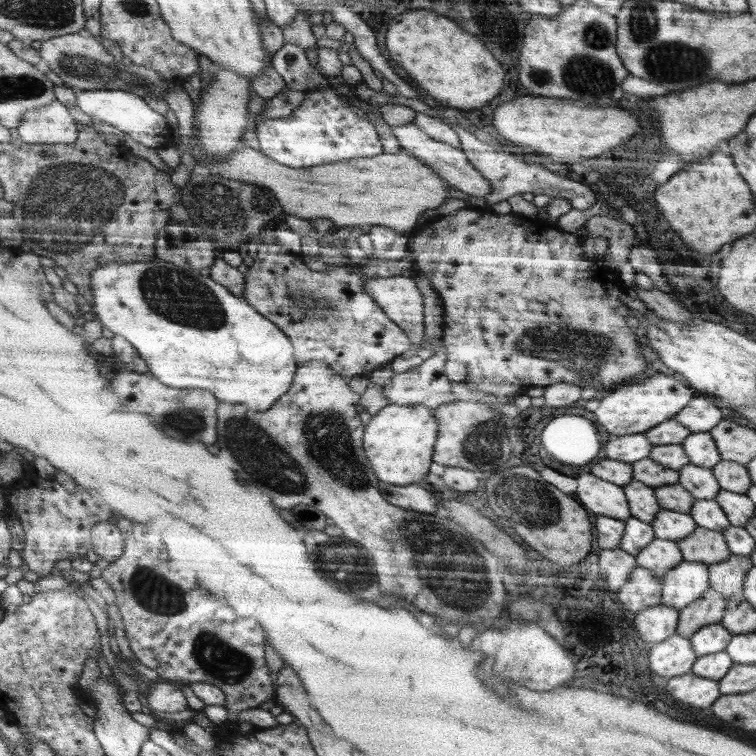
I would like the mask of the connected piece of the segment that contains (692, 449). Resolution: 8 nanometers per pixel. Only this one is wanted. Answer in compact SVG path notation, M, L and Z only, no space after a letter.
M709 431L691 433L681 445L692 464L711 469L722 460L722 454Z

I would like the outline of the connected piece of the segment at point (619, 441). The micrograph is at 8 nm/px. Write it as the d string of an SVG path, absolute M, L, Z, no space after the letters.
M628 434L610 440L606 446L606 456L620 460L620 462L636 462L650 455L652 444L646 440L644 434Z

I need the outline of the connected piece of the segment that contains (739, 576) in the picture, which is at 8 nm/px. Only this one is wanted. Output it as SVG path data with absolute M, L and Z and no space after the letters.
M731 554L728 559L708 565L709 586L720 592L724 599L743 592L746 573L752 568L751 558L744 555Z

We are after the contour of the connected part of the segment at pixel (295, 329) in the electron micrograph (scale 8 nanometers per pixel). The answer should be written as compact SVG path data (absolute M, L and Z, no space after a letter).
M261 248L254 264L248 267L245 273L246 281L244 281L242 297L287 334L294 345L294 356L299 365L320 360L326 362L334 372L344 378L368 376L373 370L388 366L388 362L394 360L396 354L406 352L412 346L412 342L408 334L387 316L387 313L364 289L364 281L402 274L402 271L412 266L412 256L409 253L402 260L372 261L370 264L356 265L353 268L328 264L327 270L314 272L314 270L308 270L306 264L292 254L263 254L263 248Z

